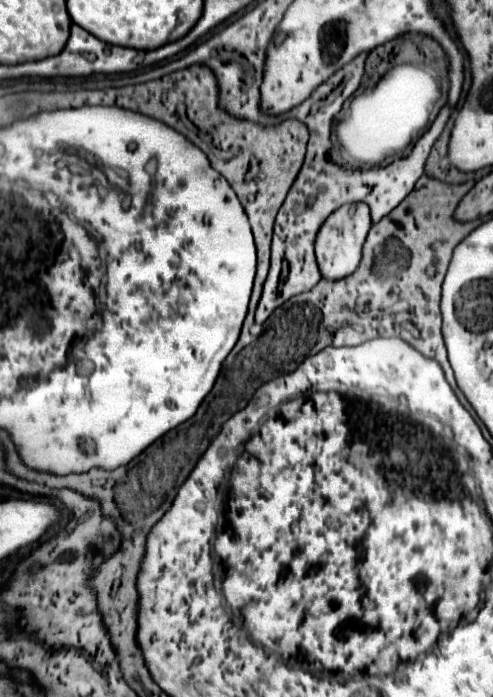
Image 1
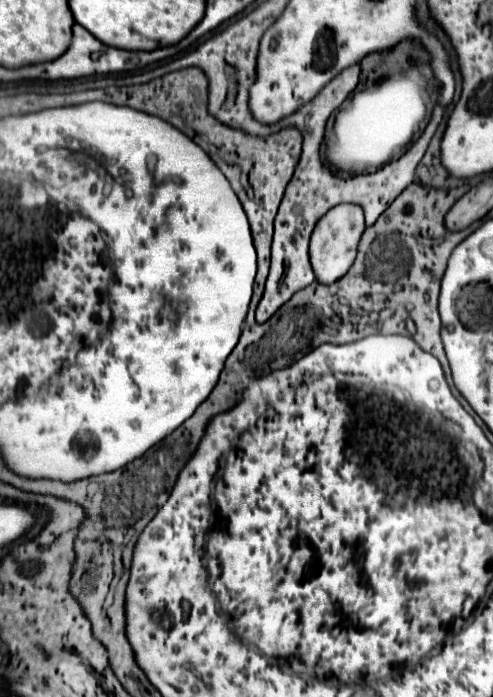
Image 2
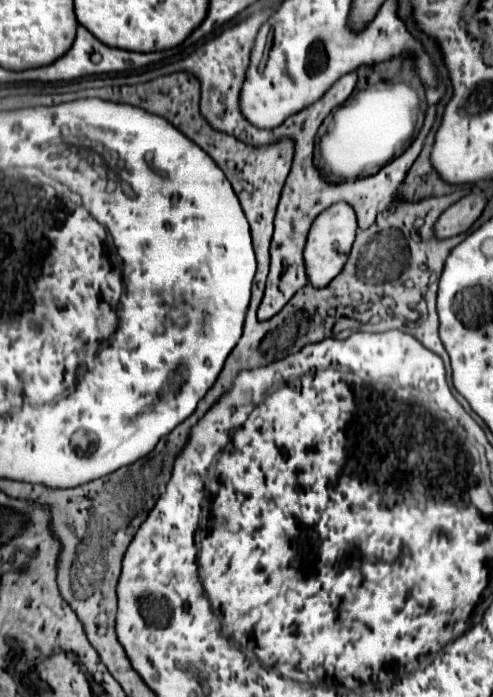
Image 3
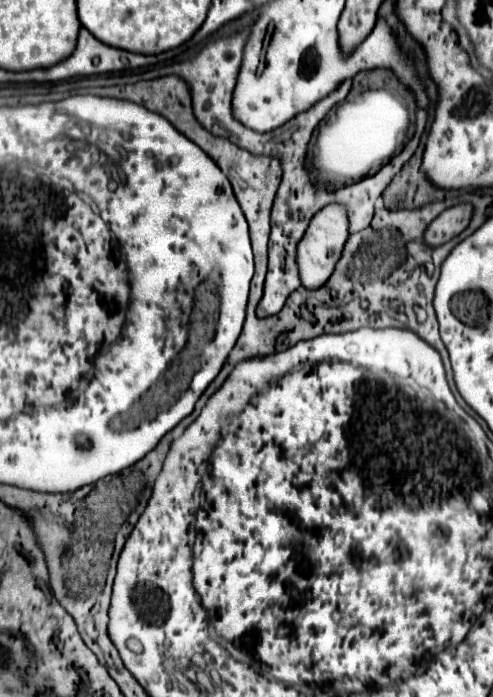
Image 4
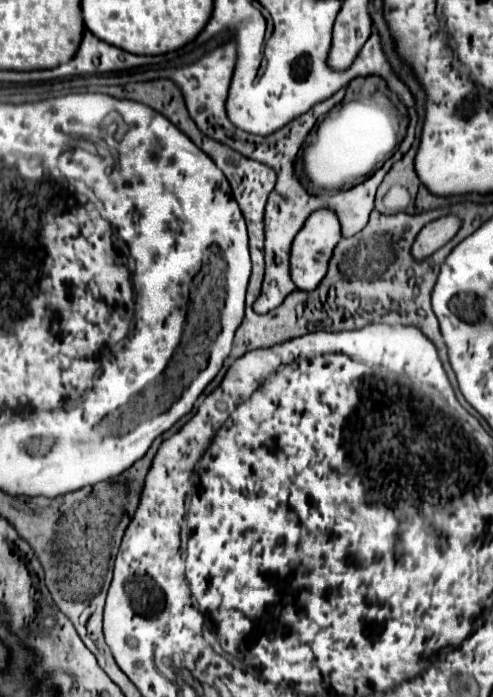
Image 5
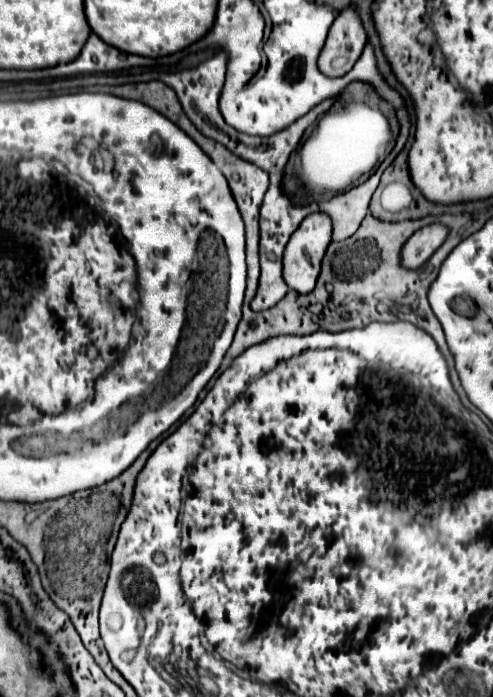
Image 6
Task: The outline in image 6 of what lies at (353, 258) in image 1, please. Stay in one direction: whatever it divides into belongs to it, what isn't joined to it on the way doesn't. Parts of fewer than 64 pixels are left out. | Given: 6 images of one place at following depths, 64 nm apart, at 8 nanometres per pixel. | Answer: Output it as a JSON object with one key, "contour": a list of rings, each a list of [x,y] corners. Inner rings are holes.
{"contour":[[[322,212],[310,214],[300,224],[300,228],[290,236],[290,240],[284,248],[284,282],[288,284],[288,288],[292,288],[300,294],[312,292],[316,278],[320,274],[320,262],[324,258],[324,250],[330,244],[330,236],[332,236],[332,222]]]}

